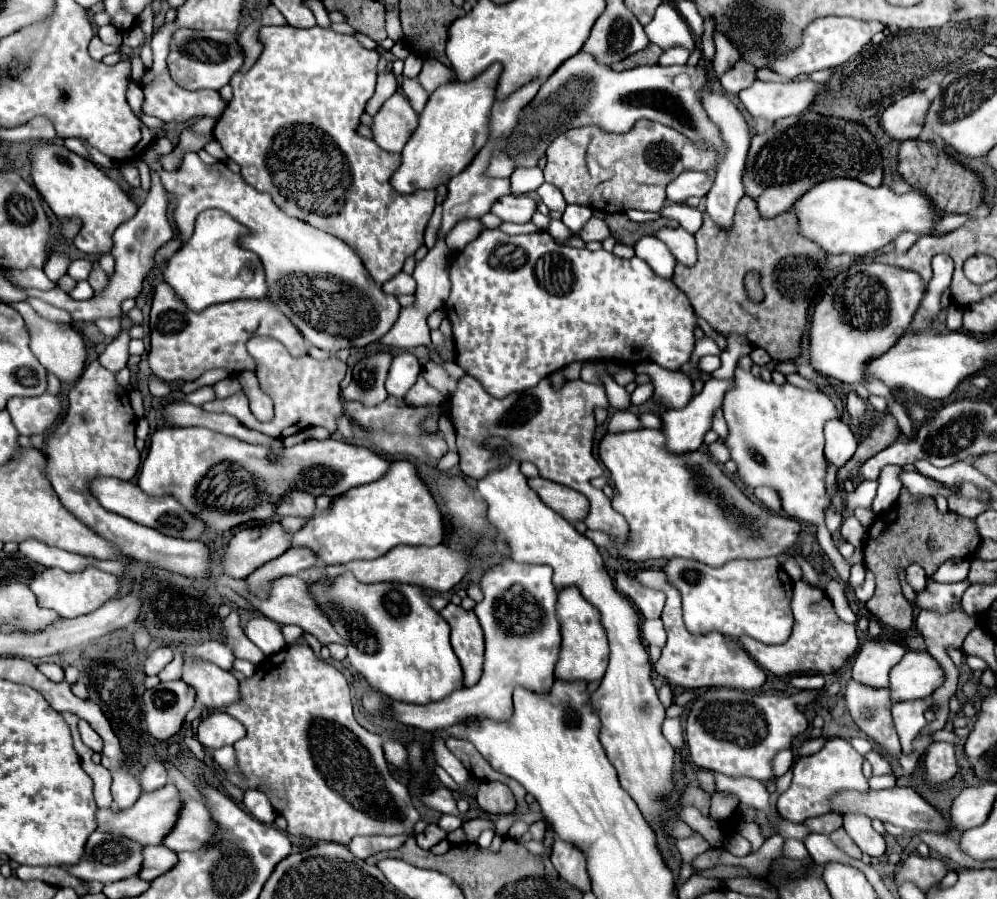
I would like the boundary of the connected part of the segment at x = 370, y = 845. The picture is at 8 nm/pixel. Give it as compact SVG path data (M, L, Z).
M355 836L347 848L365 860L381 850L397 850L405 840L407 836Z

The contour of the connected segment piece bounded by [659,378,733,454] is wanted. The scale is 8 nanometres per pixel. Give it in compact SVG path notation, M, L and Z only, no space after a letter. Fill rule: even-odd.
M711 378L709 382L705 382L703 390L691 398L691 402L683 408L673 408L673 410L665 410L659 418L663 422L663 436L665 436L665 448L671 454L687 454L697 450L703 444L703 436L707 430L711 430L711 418L713 412L721 406L721 400L725 396L725 392L733 386L733 380L715 380Z

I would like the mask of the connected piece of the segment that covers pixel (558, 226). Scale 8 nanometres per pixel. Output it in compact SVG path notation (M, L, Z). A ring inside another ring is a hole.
M551 220L549 222L549 228L547 228L547 232L557 240L557 242L561 242L561 240L565 240L565 238L569 238L569 236L573 236L571 232L569 232L569 228L561 222L561 220Z

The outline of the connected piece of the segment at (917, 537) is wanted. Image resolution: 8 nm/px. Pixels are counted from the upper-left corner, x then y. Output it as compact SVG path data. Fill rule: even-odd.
M899 494L895 506L871 524L869 536L865 540L863 562L865 562L865 568L873 572L877 582L875 596L867 602L869 614L873 614L879 622L887 624L893 630L909 630L913 624L913 606L905 600L905 596L901 596L899 570L917 562L925 568L927 576L933 576L945 560L973 556L979 542L981 542L981 536L971 518L963 518L955 512L941 514L937 512L935 502L913 504L909 494ZM881 520L885 522L883 530L879 530ZM931 542L935 546L931 546Z

